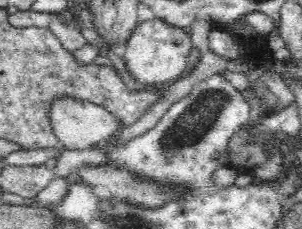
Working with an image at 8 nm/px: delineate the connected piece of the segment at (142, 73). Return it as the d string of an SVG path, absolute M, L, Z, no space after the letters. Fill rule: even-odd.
M158 17L139 23L121 54L138 85L170 85L189 72L188 59L193 48L190 28L168 24Z

